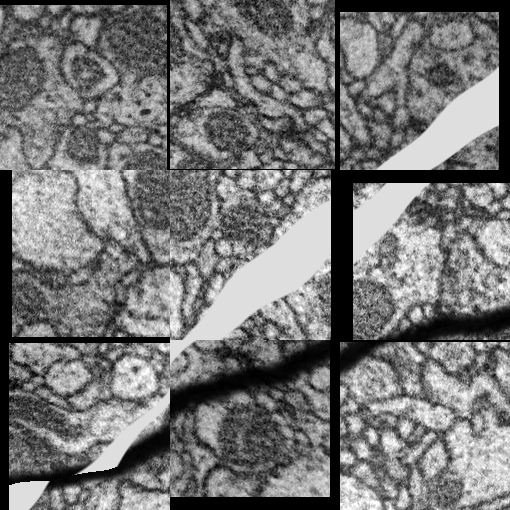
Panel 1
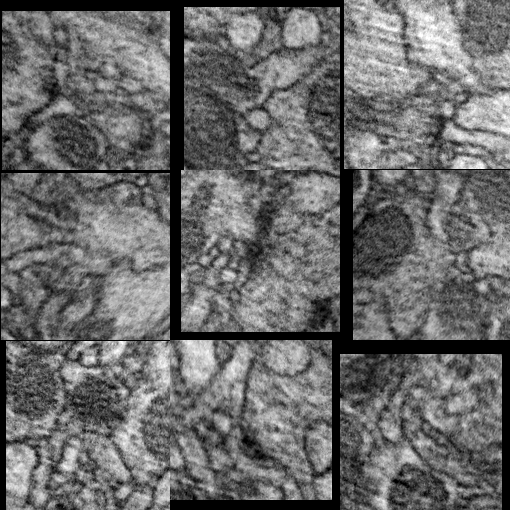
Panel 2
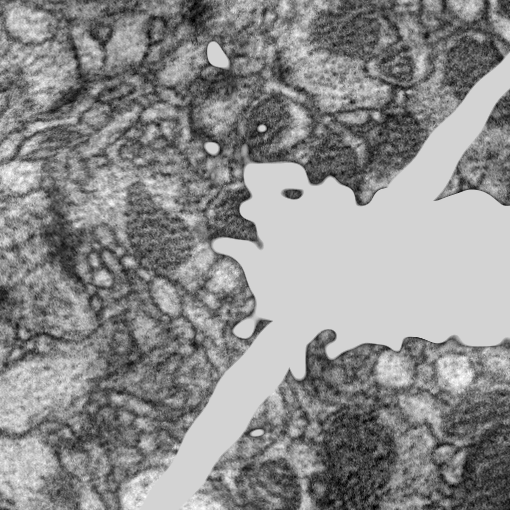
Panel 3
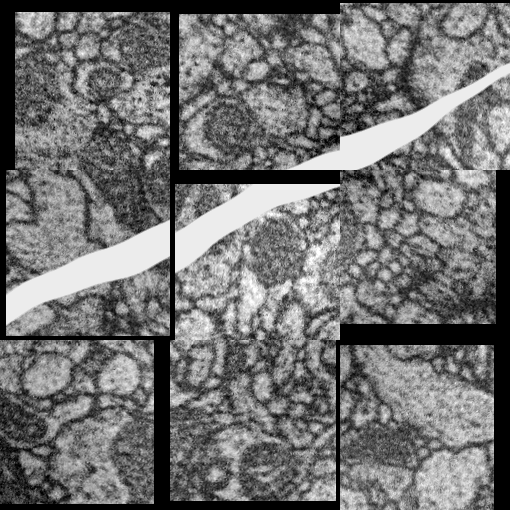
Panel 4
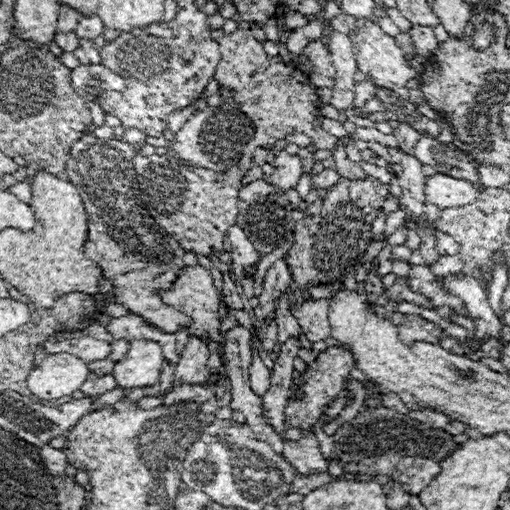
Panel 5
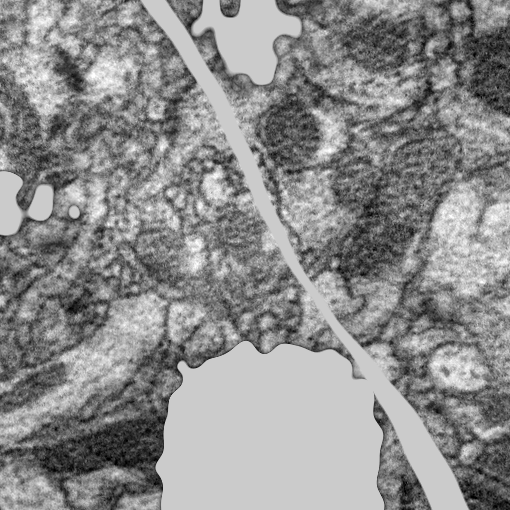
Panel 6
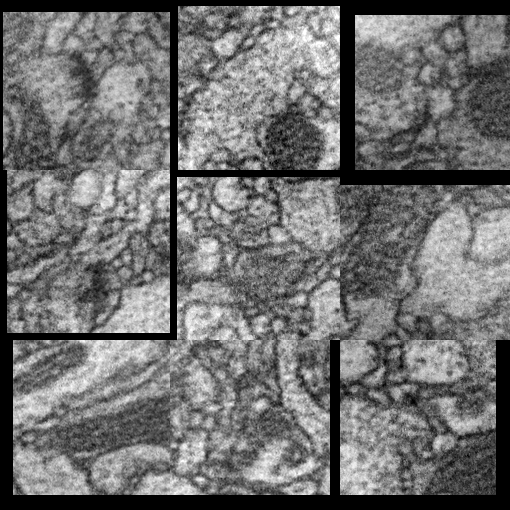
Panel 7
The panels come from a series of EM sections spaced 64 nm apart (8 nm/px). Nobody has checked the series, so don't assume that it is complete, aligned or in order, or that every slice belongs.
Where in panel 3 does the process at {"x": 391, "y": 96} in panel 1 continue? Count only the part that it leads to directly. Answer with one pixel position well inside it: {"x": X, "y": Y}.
{"x": 92, "y": 88}

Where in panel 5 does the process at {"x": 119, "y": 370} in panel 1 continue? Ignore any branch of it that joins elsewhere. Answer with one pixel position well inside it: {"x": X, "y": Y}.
{"x": 140, "y": 367}

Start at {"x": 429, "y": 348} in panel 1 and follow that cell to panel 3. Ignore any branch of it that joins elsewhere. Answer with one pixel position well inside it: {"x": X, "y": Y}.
{"x": 43, "y": 345}

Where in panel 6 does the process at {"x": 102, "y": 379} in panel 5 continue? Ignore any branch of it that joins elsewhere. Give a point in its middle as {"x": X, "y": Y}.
{"x": 420, "y": 384}

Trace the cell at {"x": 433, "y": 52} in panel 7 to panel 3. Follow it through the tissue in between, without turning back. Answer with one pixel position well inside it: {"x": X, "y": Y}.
{"x": 410, "y": 2}

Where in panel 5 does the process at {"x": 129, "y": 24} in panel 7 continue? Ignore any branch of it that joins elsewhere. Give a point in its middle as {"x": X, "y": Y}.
{"x": 357, "y": 0}

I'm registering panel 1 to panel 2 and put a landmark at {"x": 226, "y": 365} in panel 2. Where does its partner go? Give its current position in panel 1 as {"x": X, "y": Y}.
{"x": 390, "y": 57}

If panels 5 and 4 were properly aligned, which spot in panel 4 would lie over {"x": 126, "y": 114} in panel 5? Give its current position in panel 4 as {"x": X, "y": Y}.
{"x": 134, "y": 112}

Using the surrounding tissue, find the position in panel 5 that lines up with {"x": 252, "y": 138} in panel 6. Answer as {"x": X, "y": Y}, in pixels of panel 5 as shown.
{"x": 260, "y": 136}

